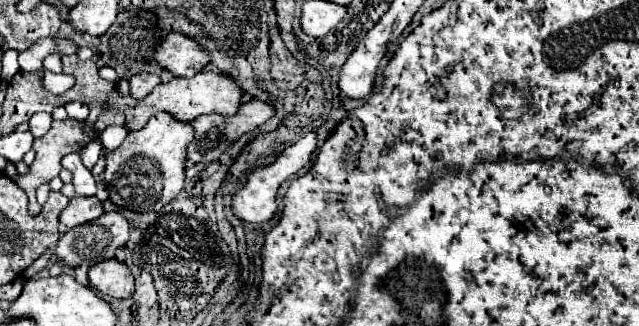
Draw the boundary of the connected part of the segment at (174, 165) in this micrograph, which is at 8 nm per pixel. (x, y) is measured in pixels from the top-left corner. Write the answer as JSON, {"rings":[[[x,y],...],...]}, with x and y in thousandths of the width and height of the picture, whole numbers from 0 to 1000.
{"rings":[[[263,347],[241,353],[225,396],[203,408],[194,439],[166,475],[163,555],[172,592],[172,617],[182,635],[213,653],[232,653],[254,641],[288,574],[288,482],[291,445],[304,426],[297,377],[275,371]]]}

